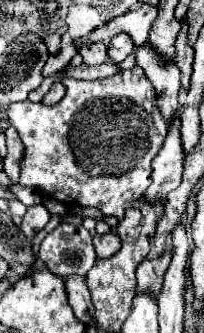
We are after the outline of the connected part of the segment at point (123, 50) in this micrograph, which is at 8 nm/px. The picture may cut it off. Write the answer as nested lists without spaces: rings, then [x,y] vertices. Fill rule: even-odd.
[[[118,33],[118,35],[110,41],[110,45],[108,45],[108,55],[110,55],[110,59],[114,59],[116,63],[120,63],[120,61],[124,61],[128,55],[132,55],[134,49],[136,49],[136,45],[132,43],[130,35]]]

